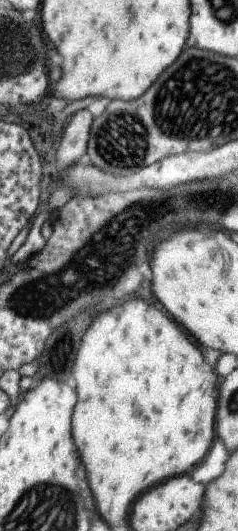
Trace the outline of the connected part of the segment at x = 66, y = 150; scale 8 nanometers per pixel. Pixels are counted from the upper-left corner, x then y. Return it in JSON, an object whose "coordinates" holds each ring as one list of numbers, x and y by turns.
{"coordinates":[[79,110,71,116,63,130,63,138,59,142,59,148,55,155,54,164,57,173,78,162,79,156,86,153,87,134,89,134,89,124,91,124,91,114,89,110]]}

